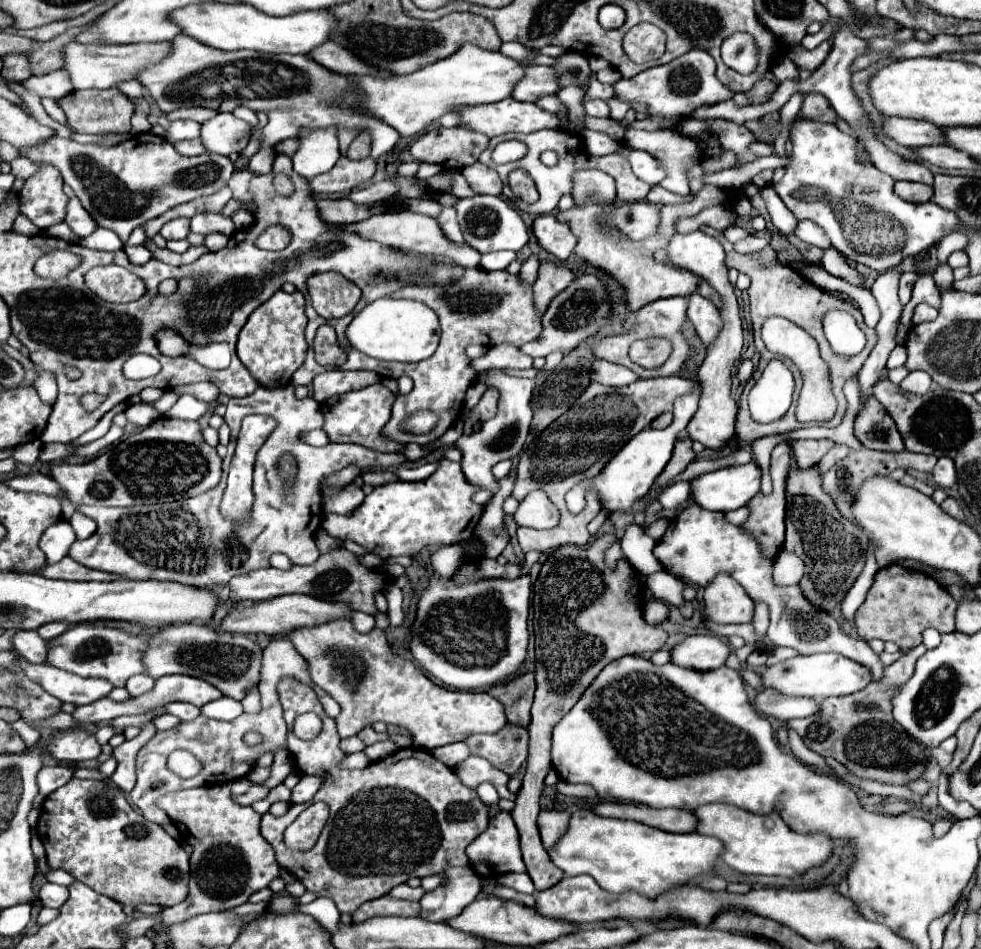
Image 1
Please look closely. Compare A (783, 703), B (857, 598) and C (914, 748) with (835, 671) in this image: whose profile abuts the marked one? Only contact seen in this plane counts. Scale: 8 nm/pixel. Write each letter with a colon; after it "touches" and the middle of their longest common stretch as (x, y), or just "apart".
A: touches (792, 695)
B: apart
C: touches (846, 694)

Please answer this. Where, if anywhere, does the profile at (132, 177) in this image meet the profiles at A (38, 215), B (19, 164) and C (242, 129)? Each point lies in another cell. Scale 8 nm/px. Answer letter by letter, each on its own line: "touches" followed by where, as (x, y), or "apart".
A: touches (56, 168)
B: touches (31, 159)
C: touches (217, 153)

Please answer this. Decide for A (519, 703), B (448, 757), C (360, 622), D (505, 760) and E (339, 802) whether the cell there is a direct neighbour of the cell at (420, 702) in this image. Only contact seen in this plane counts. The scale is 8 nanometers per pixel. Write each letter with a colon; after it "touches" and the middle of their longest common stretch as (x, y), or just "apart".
A: touches (501, 703)
B: touches (447, 744)
C: touches (360, 631)
D: touches (485, 732)
E: touches (336, 729)

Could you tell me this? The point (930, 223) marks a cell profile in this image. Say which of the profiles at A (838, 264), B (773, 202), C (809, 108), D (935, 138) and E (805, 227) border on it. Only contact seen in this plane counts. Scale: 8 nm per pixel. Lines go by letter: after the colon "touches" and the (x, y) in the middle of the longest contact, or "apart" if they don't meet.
A: touches (841, 253)
B: touches (785, 204)
C: touches (817, 121)
D: apart
E: touches (820, 228)

